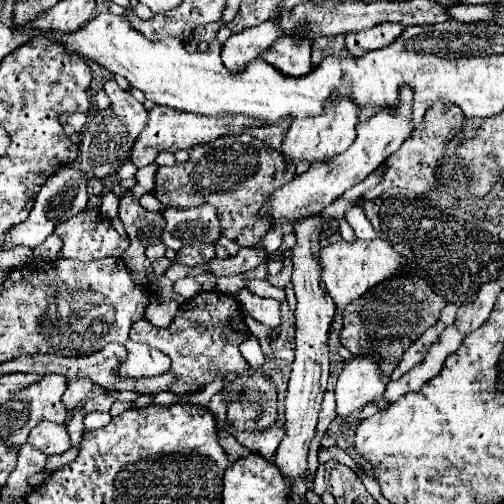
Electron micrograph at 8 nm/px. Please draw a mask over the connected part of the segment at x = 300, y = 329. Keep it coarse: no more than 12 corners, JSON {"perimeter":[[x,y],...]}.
{"perimeter":[[322,216],[294,224],[296,348],[274,464],[306,476],[336,306],[322,288]]}

